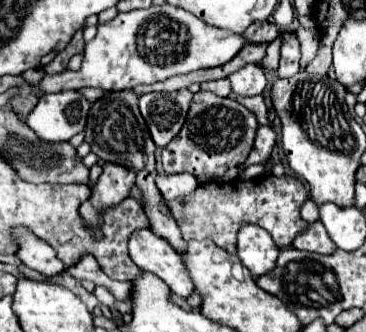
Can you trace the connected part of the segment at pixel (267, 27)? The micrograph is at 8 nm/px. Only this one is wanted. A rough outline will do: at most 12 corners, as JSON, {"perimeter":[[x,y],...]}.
{"perimeter":[[273,22],[251,24],[243,34],[247,42],[271,42],[279,36]]}

